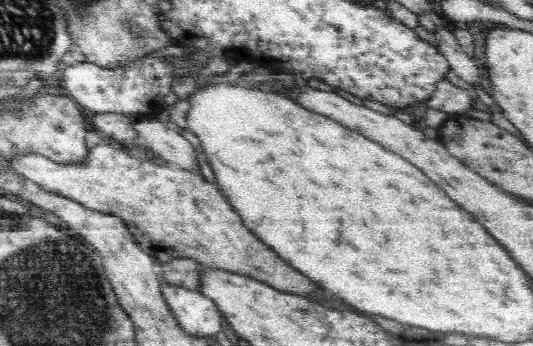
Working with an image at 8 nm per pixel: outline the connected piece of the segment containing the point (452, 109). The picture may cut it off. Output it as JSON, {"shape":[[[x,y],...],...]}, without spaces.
{"shape":[[[443,81],[437,85],[437,89],[430,99],[425,101],[424,108],[431,107],[447,114],[461,114],[469,107],[476,106],[477,97],[473,97],[467,90],[452,85],[449,81]]]}

